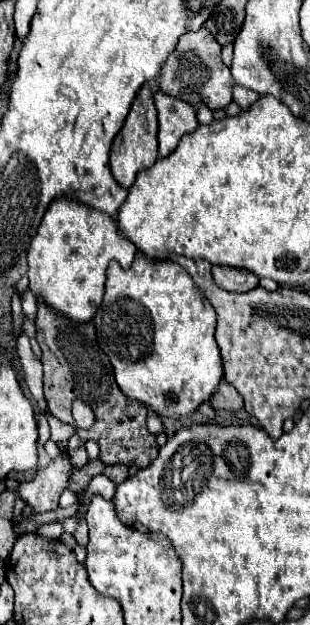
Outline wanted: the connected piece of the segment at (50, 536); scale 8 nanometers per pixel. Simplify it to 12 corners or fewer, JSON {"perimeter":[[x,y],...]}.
{"perimeter":[[58,521],[39,525],[37,533],[47,541],[59,540],[63,531]]}

